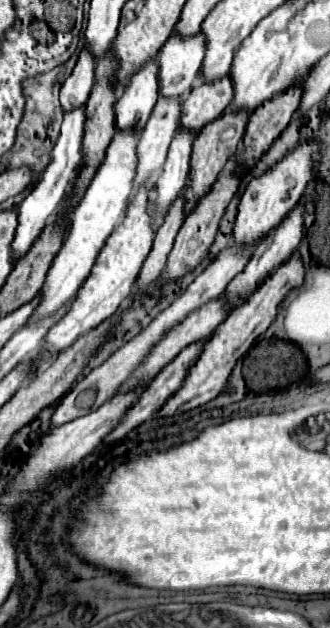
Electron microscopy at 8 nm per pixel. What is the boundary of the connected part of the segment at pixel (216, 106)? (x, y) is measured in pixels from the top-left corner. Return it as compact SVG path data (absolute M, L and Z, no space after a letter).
M222 77L212 85L198 85L190 91L186 101L182 103L184 111L180 115L180 127L190 133L200 133L204 125L218 119L232 101L232 79Z

